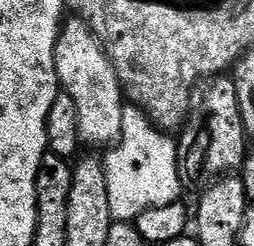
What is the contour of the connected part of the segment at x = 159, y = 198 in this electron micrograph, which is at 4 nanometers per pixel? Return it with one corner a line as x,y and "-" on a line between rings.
125,107
120,139
109,151
113,152
103,157
113,221
132,222
147,208
174,204
181,199
178,144
168,136
171,135
157,128
141,108

